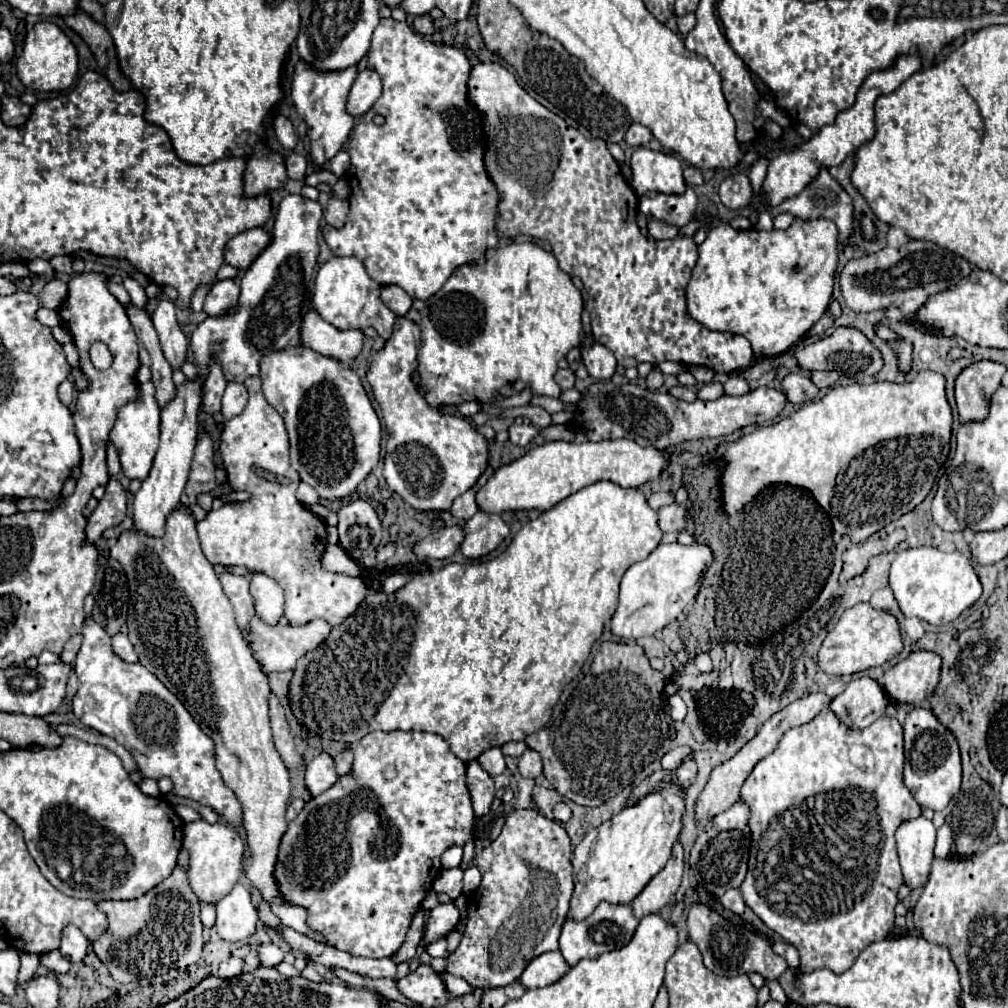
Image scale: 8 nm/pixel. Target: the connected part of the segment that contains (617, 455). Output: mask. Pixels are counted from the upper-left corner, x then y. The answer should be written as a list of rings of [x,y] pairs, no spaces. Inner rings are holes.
[[[602,440],[602,442],[546,442],[528,450],[522,458],[498,468],[486,482],[484,488],[478,490],[476,502],[484,512],[502,510],[540,510],[546,512],[554,508],[558,502],[566,500],[574,492],[608,480],[622,488],[638,488],[644,482],[658,478],[668,466],[666,452],[656,448],[642,448],[634,440]]]

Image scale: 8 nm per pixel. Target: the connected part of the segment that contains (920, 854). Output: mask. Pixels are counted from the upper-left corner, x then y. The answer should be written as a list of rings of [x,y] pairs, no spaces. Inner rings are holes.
[[[924,816],[902,820],[896,830],[904,882],[912,888],[926,882],[930,874],[930,864],[934,860],[934,836],[936,828]]]

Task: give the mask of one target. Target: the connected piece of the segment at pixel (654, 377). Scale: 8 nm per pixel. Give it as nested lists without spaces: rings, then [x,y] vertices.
[[[652,370],[648,376],[646,376],[646,386],[650,388],[650,390],[658,390],[658,388],[662,388],[664,386],[664,374],[660,372],[660,370]]]

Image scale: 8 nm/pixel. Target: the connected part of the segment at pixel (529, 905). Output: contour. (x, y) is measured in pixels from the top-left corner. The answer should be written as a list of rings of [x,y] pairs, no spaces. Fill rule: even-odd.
[[[516,810],[514,814],[510,814],[500,836],[476,858],[476,866],[482,872],[482,884],[474,892],[474,896],[470,896],[466,930],[460,946],[446,960],[446,970],[452,976],[468,980],[474,988],[500,988],[512,984],[536,956],[558,950],[560,928],[566,920],[574,892],[570,858],[572,844],[562,824],[544,818],[534,810]]]

